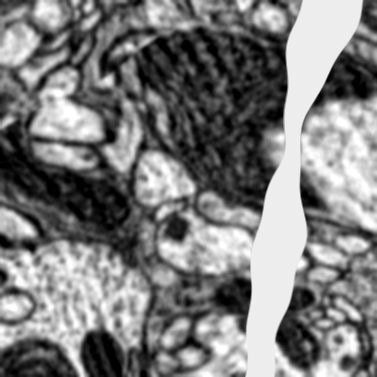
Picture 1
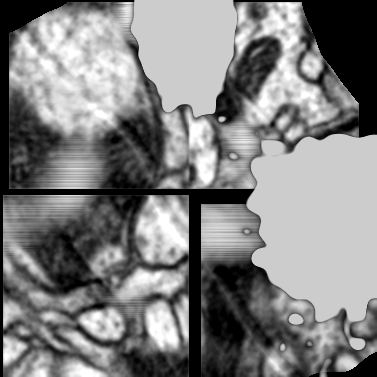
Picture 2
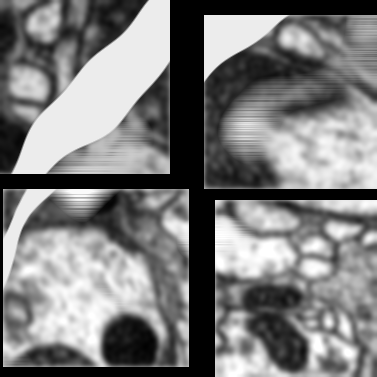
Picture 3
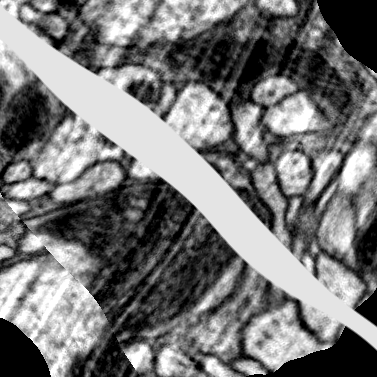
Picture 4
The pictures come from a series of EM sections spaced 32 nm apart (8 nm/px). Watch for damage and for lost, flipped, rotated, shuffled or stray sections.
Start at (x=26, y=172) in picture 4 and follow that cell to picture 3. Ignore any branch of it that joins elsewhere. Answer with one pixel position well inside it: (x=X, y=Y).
(x=314, y=269)

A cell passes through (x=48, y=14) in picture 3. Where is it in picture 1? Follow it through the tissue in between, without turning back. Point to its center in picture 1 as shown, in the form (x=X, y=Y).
(x=60, y=85)

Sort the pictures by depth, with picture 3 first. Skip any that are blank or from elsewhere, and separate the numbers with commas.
3, 2, 1, 4

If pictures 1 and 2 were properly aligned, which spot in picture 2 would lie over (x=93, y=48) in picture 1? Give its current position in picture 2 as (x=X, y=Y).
(x=54, y=310)

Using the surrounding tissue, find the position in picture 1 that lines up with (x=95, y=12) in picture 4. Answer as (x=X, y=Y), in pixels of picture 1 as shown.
(x=138, y=329)

